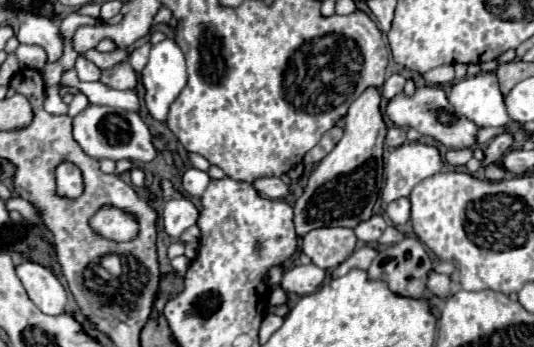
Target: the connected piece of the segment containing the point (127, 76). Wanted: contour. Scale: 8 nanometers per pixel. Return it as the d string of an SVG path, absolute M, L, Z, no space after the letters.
M121 62L109 70L103 70L99 80L105 86L117 88L117 90L135 90L135 84L137 84L137 76L133 68L129 66L129 62Z

